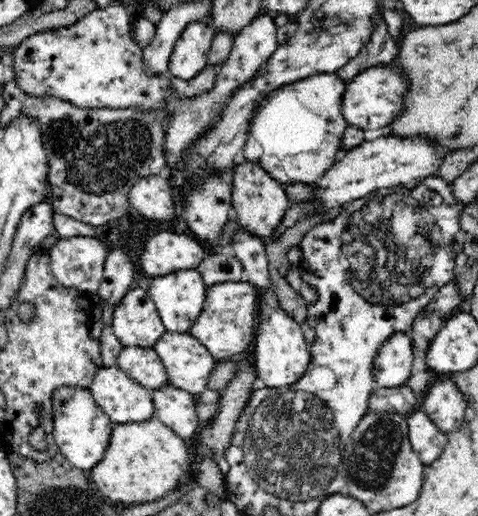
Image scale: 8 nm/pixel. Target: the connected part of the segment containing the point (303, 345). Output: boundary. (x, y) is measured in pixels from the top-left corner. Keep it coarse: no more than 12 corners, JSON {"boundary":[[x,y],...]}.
{"boundary":[[263,288],[258,383],[287,388],[311,362],[301,325]]}

